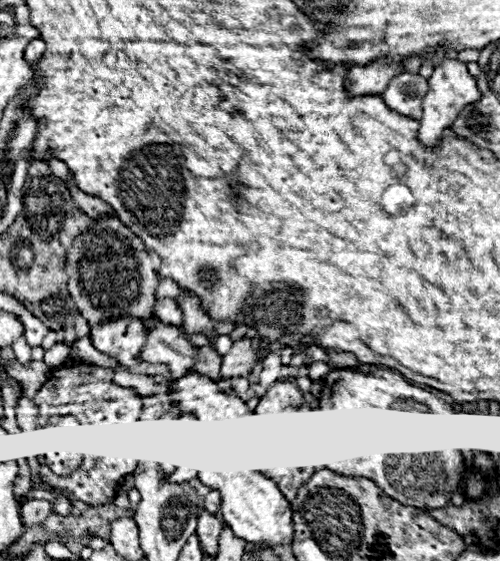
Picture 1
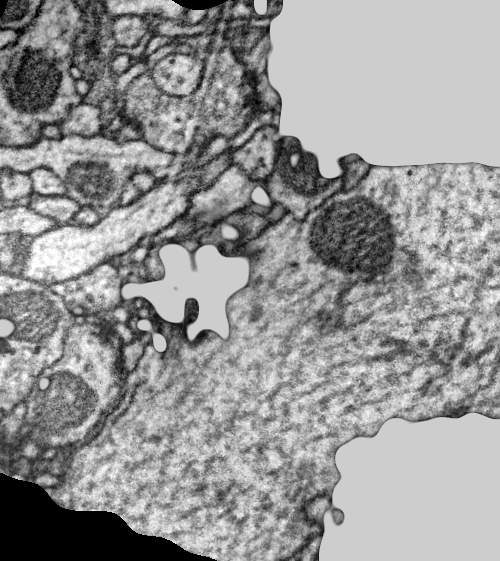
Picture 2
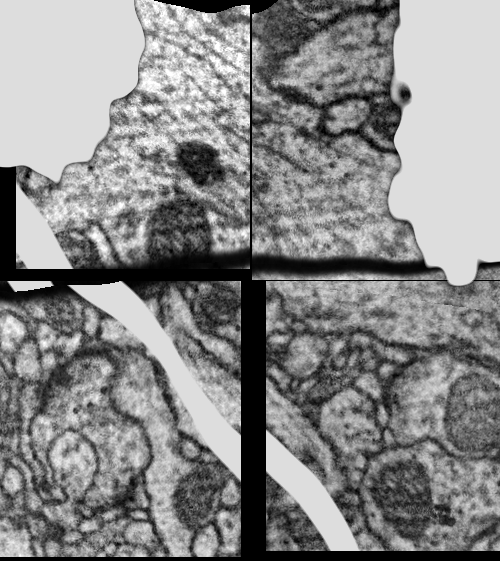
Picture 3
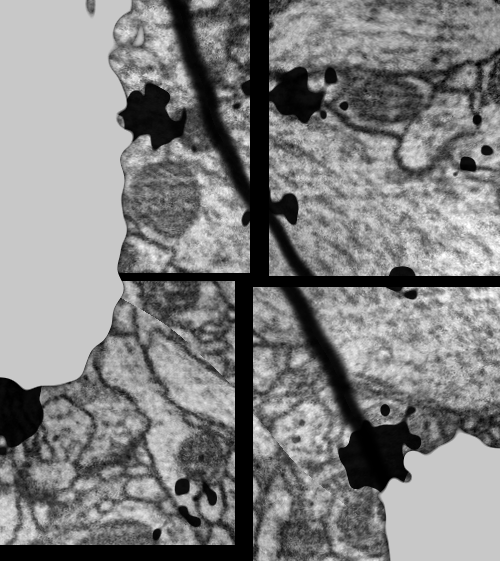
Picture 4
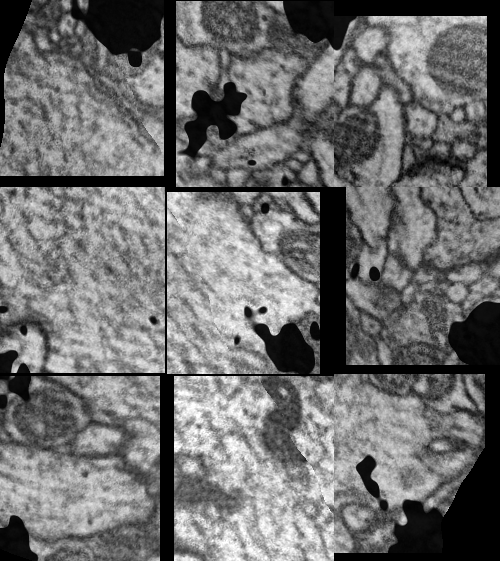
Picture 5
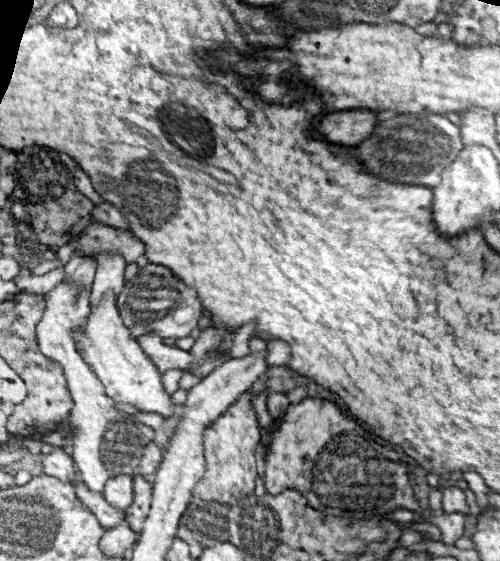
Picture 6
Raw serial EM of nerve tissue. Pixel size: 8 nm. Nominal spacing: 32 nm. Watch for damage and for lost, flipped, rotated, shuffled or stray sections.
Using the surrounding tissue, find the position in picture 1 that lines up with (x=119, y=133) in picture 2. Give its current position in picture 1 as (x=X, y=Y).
(x=130, y=499)

